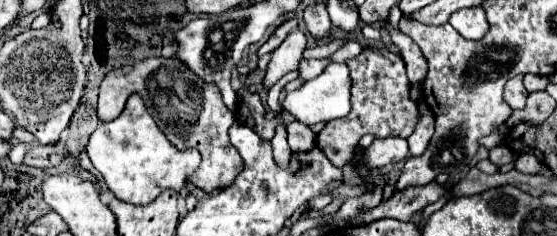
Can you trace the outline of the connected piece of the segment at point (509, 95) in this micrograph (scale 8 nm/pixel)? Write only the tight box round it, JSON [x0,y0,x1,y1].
[504,76,528,110]

